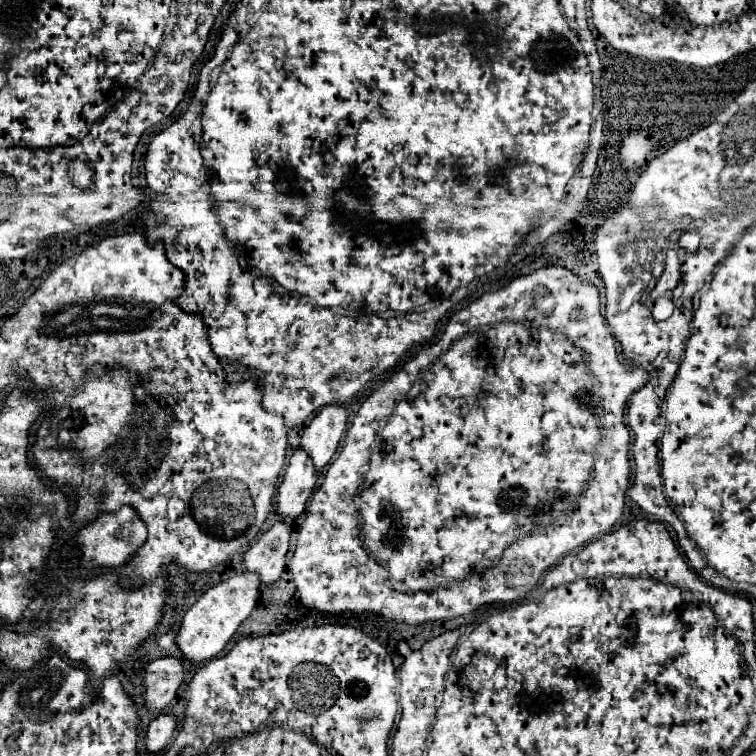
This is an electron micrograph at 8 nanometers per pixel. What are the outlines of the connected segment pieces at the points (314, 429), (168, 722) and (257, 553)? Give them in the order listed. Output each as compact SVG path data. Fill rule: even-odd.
M338 404L324 406L314 416L310 426L304 430L300 448L312 458L316 474L320 474L322 468L336 454L340 438L346 432L346 420L348 420L346 408L342 408Z
M160 714L152 718L146 732L146 746L144 746L146 752L156 754L158 750L162 750L172 740L174 730L176 730L176 718L172 714Z
M276 522L268 532L264 532L250 550L244 552L242 562L248 572L256 572L260 582L274 584L286 568L286 552L290 540L290 526Z

